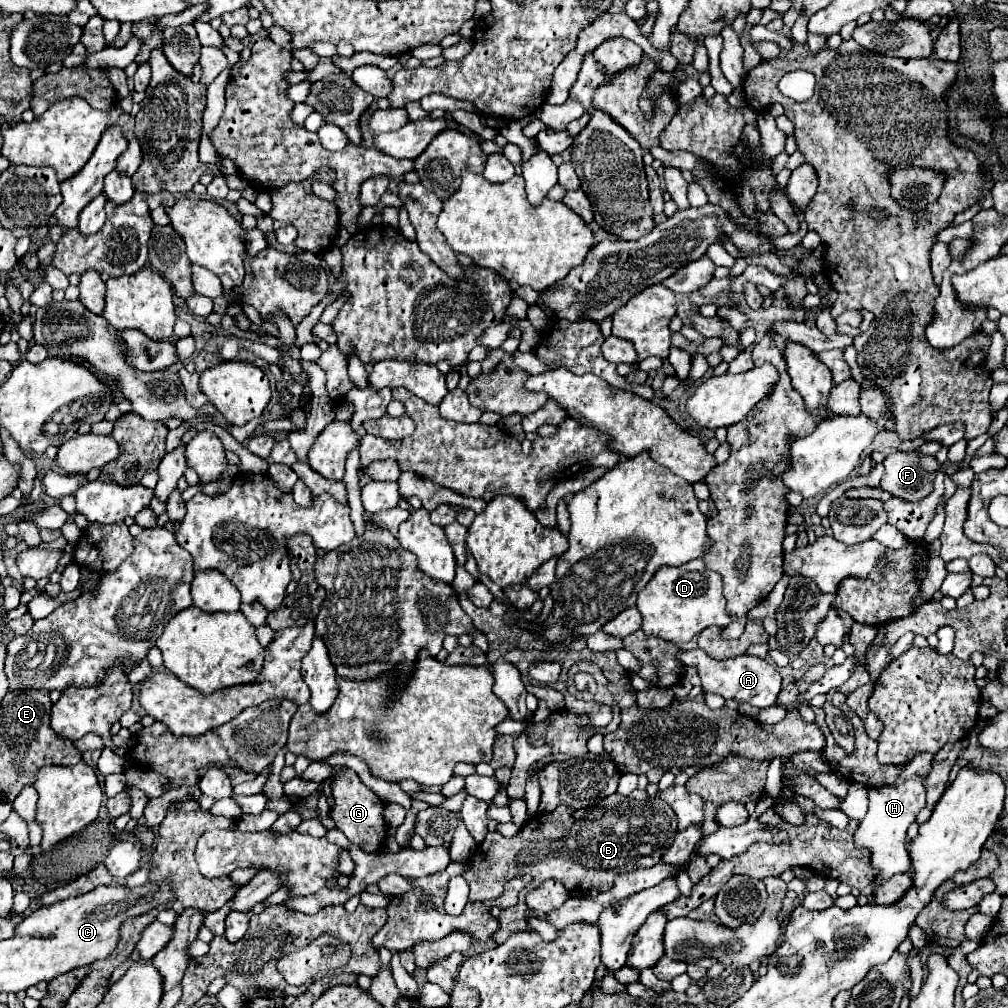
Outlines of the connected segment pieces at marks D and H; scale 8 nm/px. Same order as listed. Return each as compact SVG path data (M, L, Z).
M694 559L688 561L680 567L660 567L654 577L648 581L648 585L638 593L638 603L636 603L638 611L642 613L642 631L650 637L656 635L664 641L674 643L682 648L683 642L688 642L694 635L698 635L702 629L710 627L710 625L718 625L724 627L730 623L730 617L726 613L726 599L722 595L722 577L716 571L710 571L704 567L702 559Z
M916 777L910 781L904 781L896 787L872 787L868 791L868 813L864 821L860 821L858 829L854 831L854 843L862 849L870 851L870 865L878 871L876 877L870 881L866 889L862 889L862 895L874 903L874 891L878 885L882 885L886 879L894 877L896 873L910 871L910 855L906 849L908 837L906 831L910 823L916 819L918 811L926 805L926 791L924 791L924 777Z

